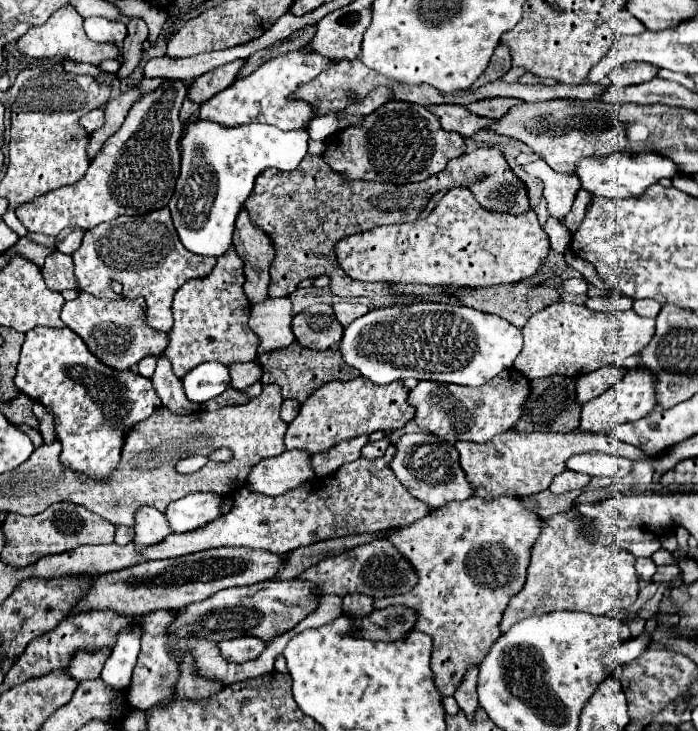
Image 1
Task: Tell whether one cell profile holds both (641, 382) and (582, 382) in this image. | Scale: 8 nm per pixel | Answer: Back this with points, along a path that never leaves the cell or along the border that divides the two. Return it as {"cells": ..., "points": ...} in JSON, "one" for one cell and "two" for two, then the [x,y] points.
{"cells":"two","points":[[582,406],[591,401],[591,399],[599,397],[601,393],[604,393],[615,383],[618,383],[627,371]]}

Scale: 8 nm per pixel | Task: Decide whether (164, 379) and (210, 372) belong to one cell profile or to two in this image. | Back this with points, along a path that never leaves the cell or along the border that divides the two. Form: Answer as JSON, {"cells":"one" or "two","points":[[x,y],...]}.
{"cells":"two","points":[[182,379],[183,389],[185,390],[185,395],[189,398],[189,401],[191,403],[201,405]]}

